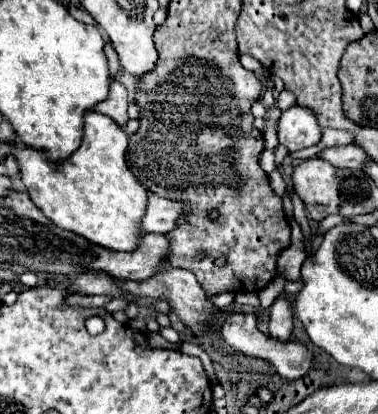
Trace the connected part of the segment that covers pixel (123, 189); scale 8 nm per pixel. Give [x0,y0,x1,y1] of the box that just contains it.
[18,110,148,252]

